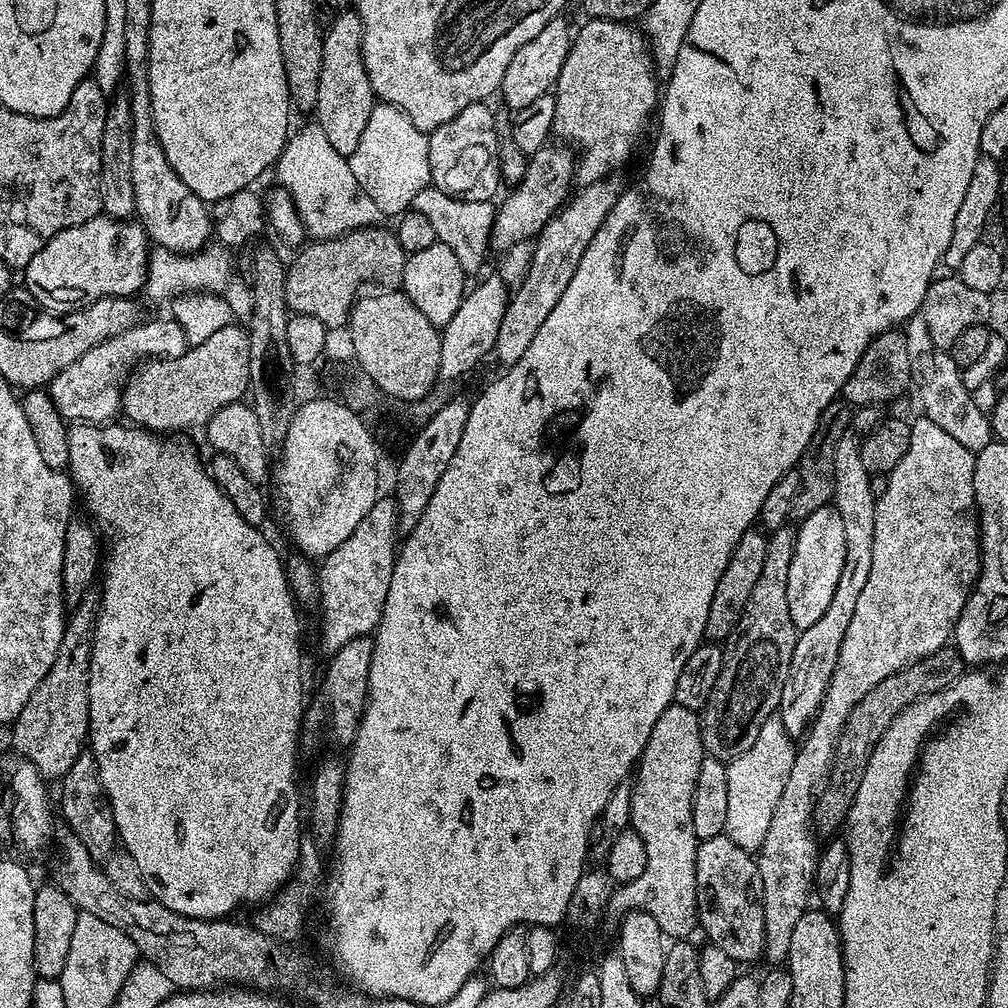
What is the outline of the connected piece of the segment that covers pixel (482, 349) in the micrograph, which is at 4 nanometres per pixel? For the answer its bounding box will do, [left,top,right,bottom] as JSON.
[438,276,510,380]

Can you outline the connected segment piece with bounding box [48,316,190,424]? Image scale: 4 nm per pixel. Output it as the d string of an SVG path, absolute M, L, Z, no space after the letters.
M166 316L160 320L141 321L130 330L92 347L78 362L62 370L48 385L49 396L65 421L109 423L121 411L123 386L134 365L147 358L181 357L189 346L185 331L174 318Z

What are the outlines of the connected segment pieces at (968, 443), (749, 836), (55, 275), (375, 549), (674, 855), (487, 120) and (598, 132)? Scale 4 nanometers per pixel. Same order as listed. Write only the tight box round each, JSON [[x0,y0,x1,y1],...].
[[902,313,993,454],[724,714,790,853],[22,214,150,314],[319,495,398,654],[610,703,705,938],[427,102,502,201],[552,18,658,186]]

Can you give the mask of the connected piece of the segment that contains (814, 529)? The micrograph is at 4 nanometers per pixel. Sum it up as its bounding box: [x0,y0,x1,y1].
[786,505,846,631]

